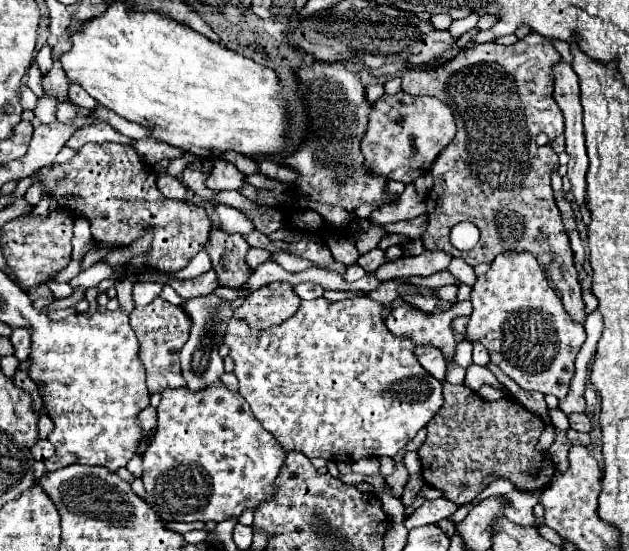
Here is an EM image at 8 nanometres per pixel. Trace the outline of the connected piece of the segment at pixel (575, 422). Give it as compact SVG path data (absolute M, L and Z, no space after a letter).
M584 413L568 415L568 423L570 423L570 429L574 429L574 431L590 431L592 429L592 423Z

